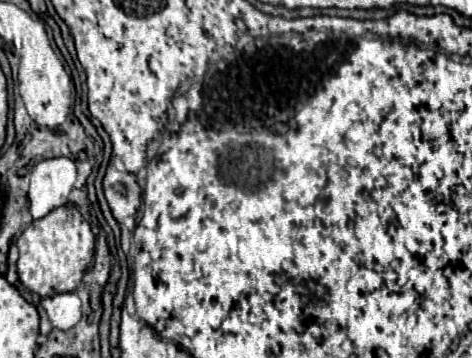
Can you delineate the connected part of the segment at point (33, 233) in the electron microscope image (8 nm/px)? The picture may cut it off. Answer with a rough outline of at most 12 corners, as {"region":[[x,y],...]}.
{"region":[[76,208],[28,224],[20,282],[44,300],[80,286],[94,234]]}

